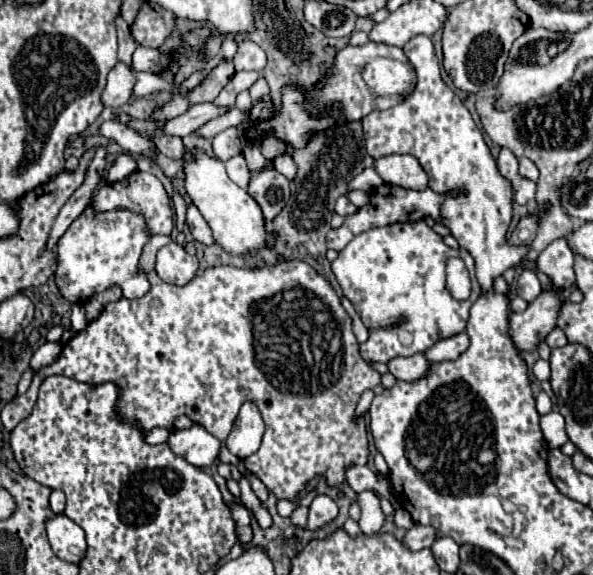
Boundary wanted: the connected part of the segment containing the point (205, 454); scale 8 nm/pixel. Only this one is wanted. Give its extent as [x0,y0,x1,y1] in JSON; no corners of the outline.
[167,424,221,468]

